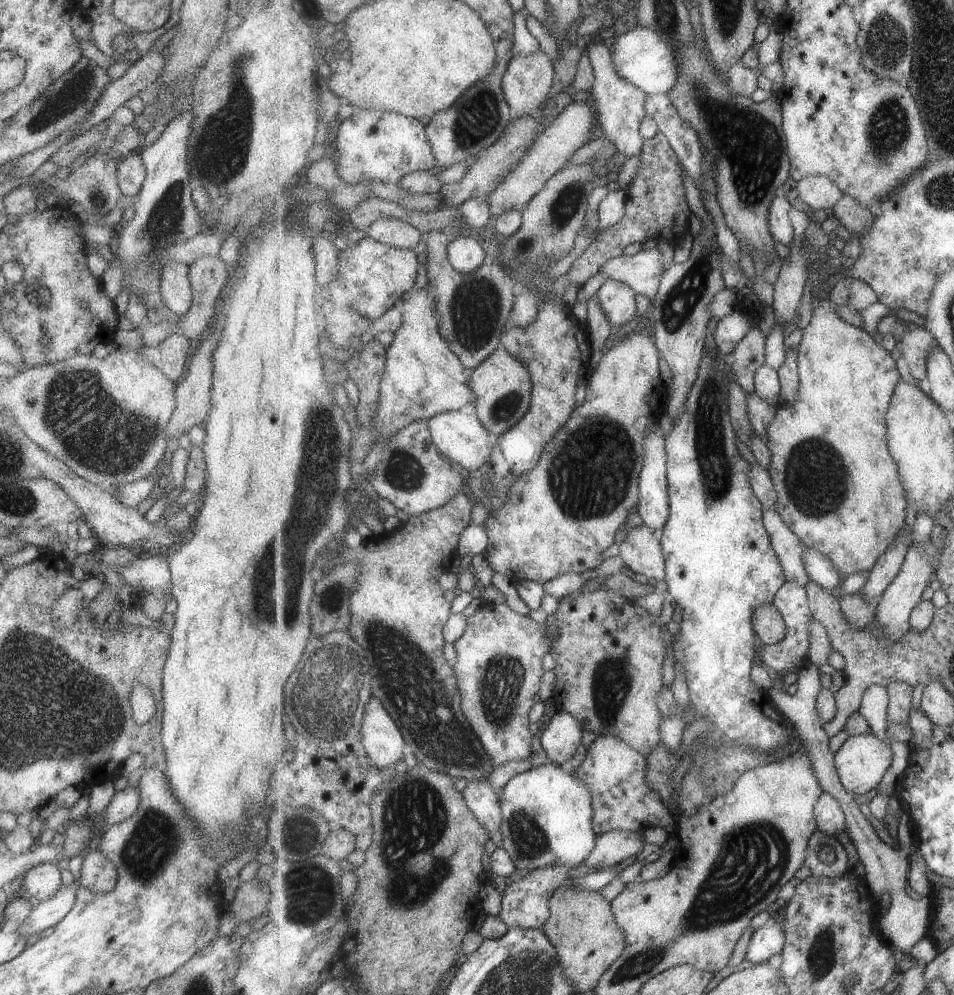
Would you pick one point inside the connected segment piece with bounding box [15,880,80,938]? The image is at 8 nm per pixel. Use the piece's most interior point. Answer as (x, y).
(47, 913)

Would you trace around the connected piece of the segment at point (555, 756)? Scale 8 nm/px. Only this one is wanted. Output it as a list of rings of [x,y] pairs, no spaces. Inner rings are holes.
[[[558,711],[542,732],[542,747],[547,759],[563,764],[575,756],[584,740],[583,726],[569,712]]]

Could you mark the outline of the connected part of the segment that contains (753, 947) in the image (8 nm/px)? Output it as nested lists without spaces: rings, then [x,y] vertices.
[[[769,923],[752,937],[746,960],[755,965],[772,962],[777,954],[782,955],[785,942],[784,924]]]

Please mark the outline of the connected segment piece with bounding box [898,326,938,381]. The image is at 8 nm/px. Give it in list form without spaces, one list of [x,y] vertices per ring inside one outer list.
[[[913,326],[903,334],[903,338],[898,343],[909,372],[917,381],[923,381],[927,377],[929,352],[938,344],[935,336],[925,328]]]

